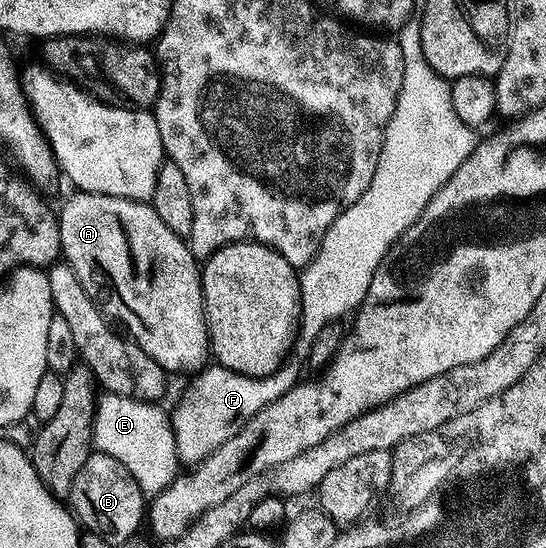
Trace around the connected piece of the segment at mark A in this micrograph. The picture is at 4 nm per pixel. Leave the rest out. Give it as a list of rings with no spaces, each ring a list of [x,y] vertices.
[[[79,190],[73,191],[71,194],[73,196],[61,206],[60,212],[58,208],[60,251],[63,259],[65,261],[68,259],[67,267],[79,278],[81,286],[86,290],[86,294],[96,302],[105,317],[115,321],[131,339],[135,340],[139,348],[146,350],[146,354],[150,354],[150,358],[154,358],[154,362],[161,364],[165,373],[188,372],[187,374],[195,374],[199,372],[201,368],[209,363],[210,345],[208,342],[208,323],[204,317],[204,291],[200,285],[202,268],[197,257],[193,256],[192,249],[188,247],[181,236],[174,234],[174,230],[170,230],[170,226],[166,226],[166,222],[162,222],[162,218],[158,218],[158,214],[153,210],[151,203],[139,200],[123,200],[117,196],[81,192]]]

